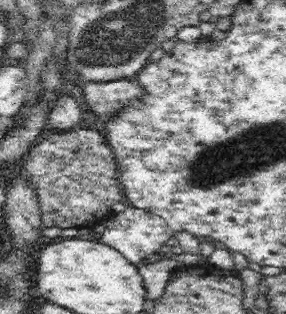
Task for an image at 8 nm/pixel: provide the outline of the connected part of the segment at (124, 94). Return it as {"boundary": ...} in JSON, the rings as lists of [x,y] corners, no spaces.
{"boundary":[[[118,79],[113,81],[88,81],[84,86],[84,98],[91,110],[108,120],[113,114],[123,109],[135,98],[144,94],[142,85],[135,79]]]}

